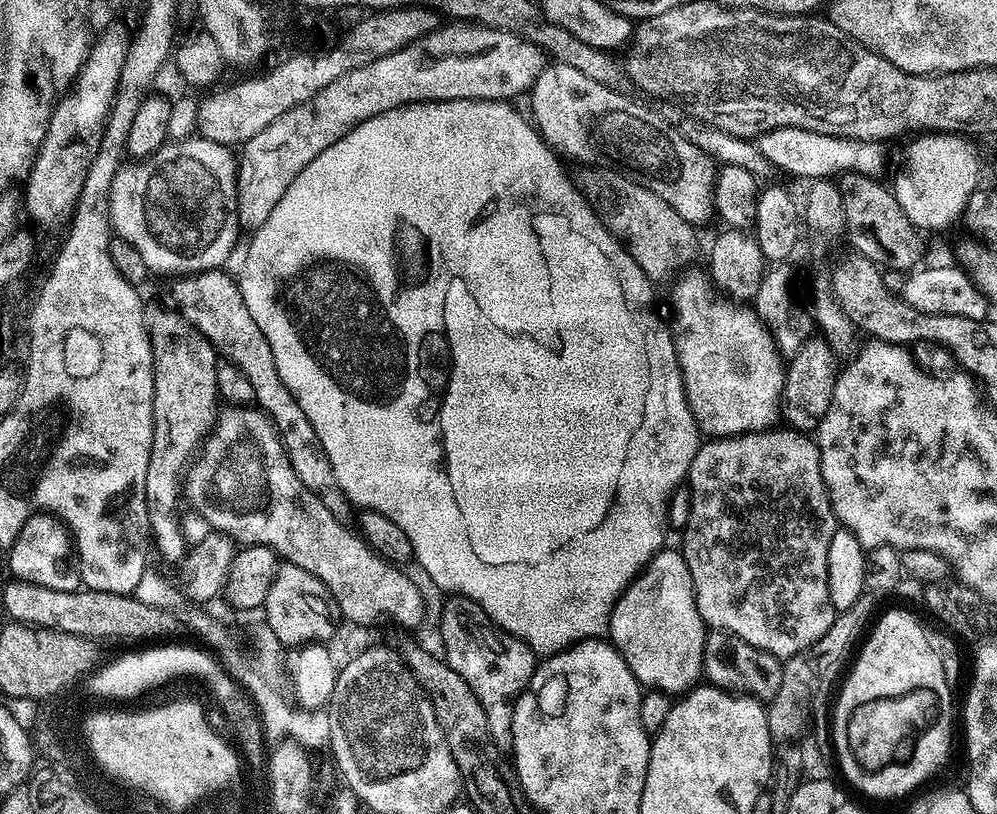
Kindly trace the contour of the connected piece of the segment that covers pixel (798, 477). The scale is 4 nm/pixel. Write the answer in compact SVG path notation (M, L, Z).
M795 430L776 431L747 432L745 436L722 436L701 443L699 450L694 454L694 462L690 462L686 481L686 487L692 493L692 501L689 520L682 531L684 537L682 551L686 566L690 566L690 578L694 582L698 614L703 618L705 625L717 632L734 634L742 638L742 642L750 642L750 646L758 650L766 650L766 654L777 656L783 662L794 654L806 650L814 642L818 642L818 638L822 638L822 634L826 634L826 630L830 630L830 626L836 621L838 613L830 602L826 554L830 554L830 538L834 538L838 521L828 497L826 482L822 478L820 448L815 439L811 435Z

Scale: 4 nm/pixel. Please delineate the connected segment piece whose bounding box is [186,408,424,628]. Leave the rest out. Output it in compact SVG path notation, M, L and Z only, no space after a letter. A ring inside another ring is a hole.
M240 408L237 410L224 410L219 413L218 423L214 429L213 448L206 452L208 461L205 464L197 463L195 465L196 472L189 473L187 477L186 500L193 504L200 511L200 516L209 525L209 529L222 532L225 536L231 536L233 540L244 544L261 544L267 548L273 548L281 561L298 566L302 570L310 570L310 574L314 574L314 578L318 578L332 592L332 597L336 599L336 606L341 617L344 616L352 624L361 624L362 627L368 628L371 624L397 624L400 628L416 628L424 620L424 596L420 593L420 588L407 576L403 567L392 564L388 560L384 560L372 551L363 539L355 531L352 532L344 525L345 521L334 515L328 507L320 499L318 499L310 490L306 490L306 486L302 482L298 482L298 474L294 474L294 466L290 466L290 458L286 454L286 450L280 441L280 435L276 432L276 427L272 421L259 410L247 410Z

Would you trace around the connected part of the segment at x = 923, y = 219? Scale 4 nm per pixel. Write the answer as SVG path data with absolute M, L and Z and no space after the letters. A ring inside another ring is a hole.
M932 130L917 136L917 140L909 142L904 152L904 169L890 188L917 229L948 228L963 217L970 194L981 183L980 156L964 134Z

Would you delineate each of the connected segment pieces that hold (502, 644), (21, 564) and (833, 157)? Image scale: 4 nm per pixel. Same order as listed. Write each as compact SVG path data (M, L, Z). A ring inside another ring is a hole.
M455 594L449 595L447 599L440 608L443 659L466 681L466 686L474 690L474 698L482 702L494 742L501 750L511 749L516 699L528 689L532 675L536 672L538 657L524 641L500 629L486 614L486 610L478 606L478 602Z
M32 514L18 530L18 538L14 538L12 547L7 549L8 568L11 575L18 580L25 580L38 586L46 586L50 590L74 592L81 587L82 572L68 555L72 552L72 540L68 532L52 516L48 514Z
M775 128L760 135L758 147L773 169L781 168L792 176L805 176L808 182L848 172L876 178L884 168L881 145L874 140L846 140L840 136L826 136L801 128Z

